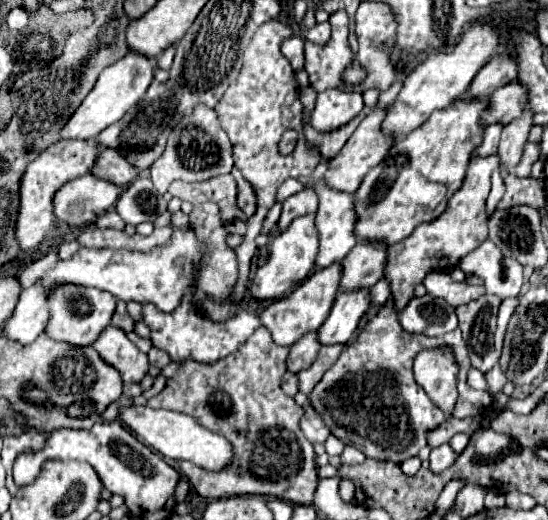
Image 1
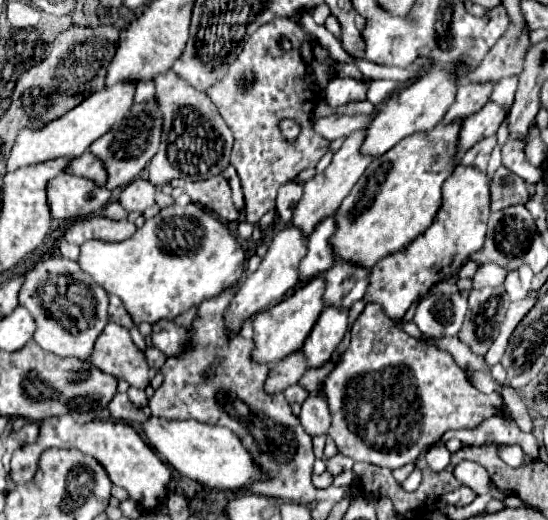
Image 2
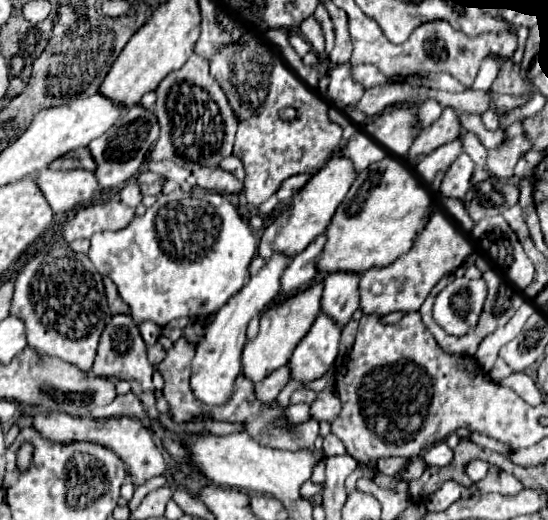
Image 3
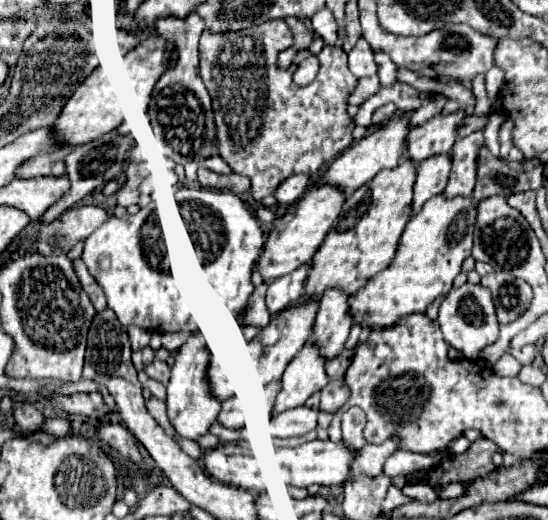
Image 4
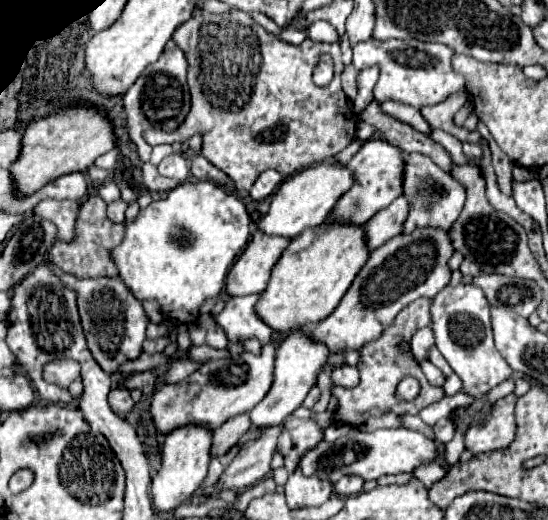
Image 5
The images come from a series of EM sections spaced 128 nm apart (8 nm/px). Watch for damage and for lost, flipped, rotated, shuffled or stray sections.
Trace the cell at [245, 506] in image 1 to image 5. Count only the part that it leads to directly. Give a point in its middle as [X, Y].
[302, 492]

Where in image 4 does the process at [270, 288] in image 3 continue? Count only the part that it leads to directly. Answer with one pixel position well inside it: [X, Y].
[191, 406]

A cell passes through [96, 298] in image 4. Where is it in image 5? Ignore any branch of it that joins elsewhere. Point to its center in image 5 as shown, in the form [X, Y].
[89, 257]

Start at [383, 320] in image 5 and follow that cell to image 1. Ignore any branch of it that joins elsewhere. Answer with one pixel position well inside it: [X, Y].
[440, 245]

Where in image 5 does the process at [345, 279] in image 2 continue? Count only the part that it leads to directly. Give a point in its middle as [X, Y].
[299, 359]

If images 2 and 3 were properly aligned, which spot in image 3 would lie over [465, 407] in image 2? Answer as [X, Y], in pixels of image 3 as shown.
[470, 402]

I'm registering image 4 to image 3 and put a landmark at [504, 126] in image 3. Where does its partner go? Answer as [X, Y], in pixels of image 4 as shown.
[524, 113]

